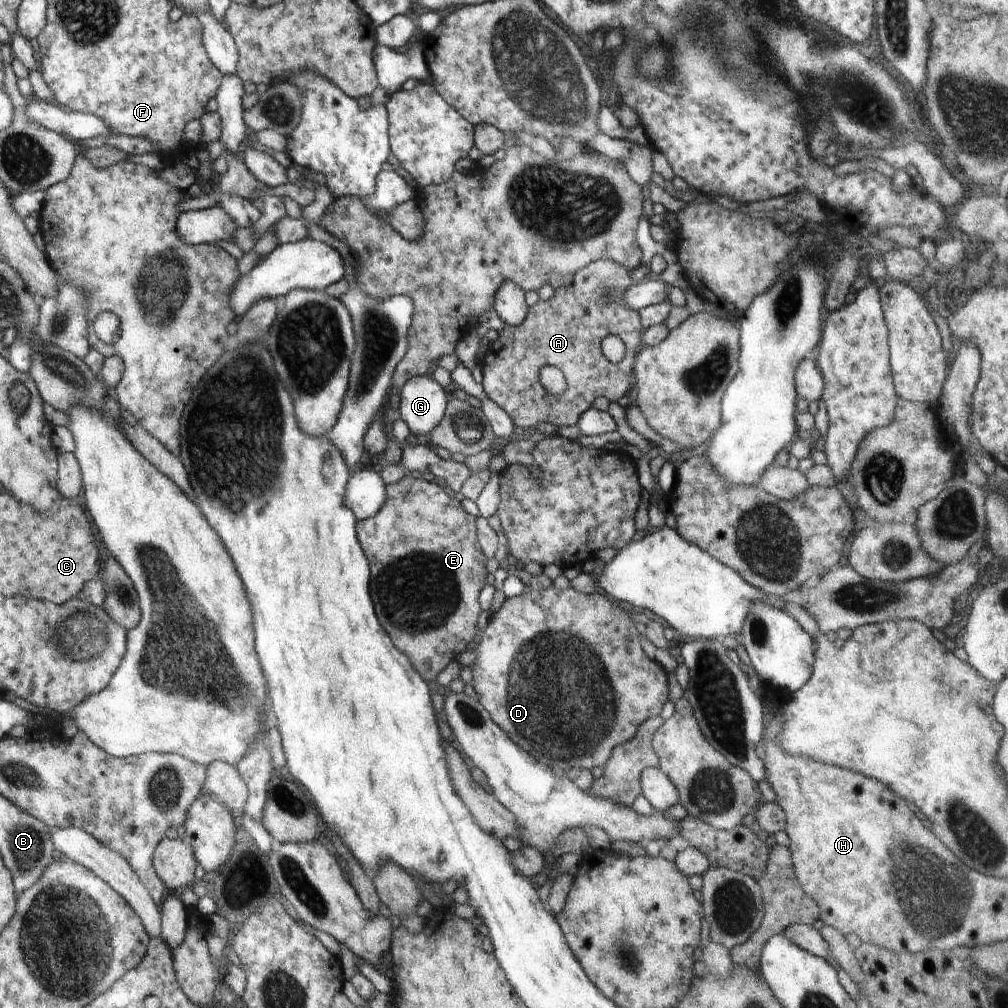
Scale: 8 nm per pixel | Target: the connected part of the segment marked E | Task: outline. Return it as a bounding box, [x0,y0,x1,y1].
[356,474,487,682]

